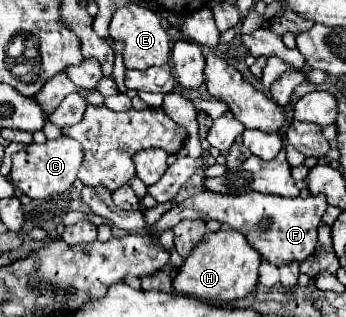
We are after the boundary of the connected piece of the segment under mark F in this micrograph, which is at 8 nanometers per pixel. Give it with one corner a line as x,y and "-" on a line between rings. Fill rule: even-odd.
200,191
192,195
190,199
182,201
180,205
166,211
154,229
158,233
172,229
182,219
216,219
222,225
228,225
236,231
240,231
248,243
262,255
264,261
280,267
284,263
298,261
302,263
312,255
316,247
316,229
320,225
320,219
326,211
328,203
322,195
318,197
274,197
274,195
262,195
262,193
246,193
246,195
218,195

